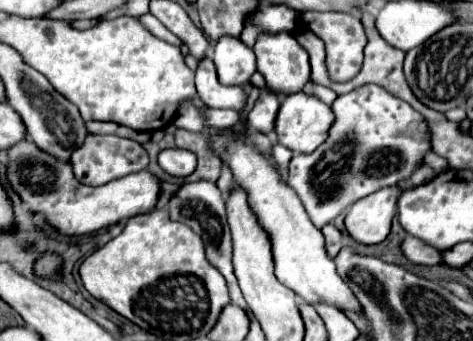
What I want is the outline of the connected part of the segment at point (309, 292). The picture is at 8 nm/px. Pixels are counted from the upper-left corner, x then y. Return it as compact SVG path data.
M252 85L252 94L248 96L246 108L240 110L240 120L230 128L232 134L210 136L210 148L224 164L230 166L234 182L248 194L252 212L256 214L260 226L264 226L264 230L270 238L270 244L272 244L276 278L282 284L286 284L288 288L292 288L306 302L328 302L340 310L358 312L360 304L356 302L352 290L338 276L332 258L328 258L328 254L324 250L324 236L310 222L296 192L280 178L280 174L274 168L270 158L266 158L260 150L256 150L244 136L236 136L236 134L244 134L248 130L246 116L248 116L248 110L252 108L252 102L256 102L259 95L259 89Z

